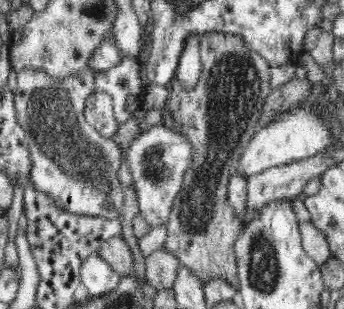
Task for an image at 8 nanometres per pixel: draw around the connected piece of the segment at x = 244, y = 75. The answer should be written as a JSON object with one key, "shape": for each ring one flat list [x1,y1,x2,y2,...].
{"shape":[[211,31,208,33,203,33,199,37,199,54,201,57,201,72,197,78,197,82,194,84,194,89,192,91,184,91,184,89,170,89,170,101,168,102,168,107,170,107,170,113,172,113,172,119,176,123,176,129,191,143,193,147,192,161,185,171,183,182,181,183,180,191,177,193,177,197,173,199,172,209,169,212,167,226,167,237,165,239,163,247,172,255,175,255,179,262,186,266,188,269,195,272,197,276,204,282,208,283,210,280,216,278,224,279,232,287,238,290,238,266,236,265,235,258,235,241,240,237,242,230,244,229,245,221,241,220,238,215,236,215,235,208,231,206,231,202,228,199,228,181,231,172,237,165,237,160,241,158,243,149,246,144,254,137,260,117,262,116,262,109,264,109,264,102,268,99,271,94,271,83,270,83,270,69,268,62,260,56,260,54,251,47,247,46,244,42,244,38,239,35,230,35,229,38,224,36,221,32]]}

